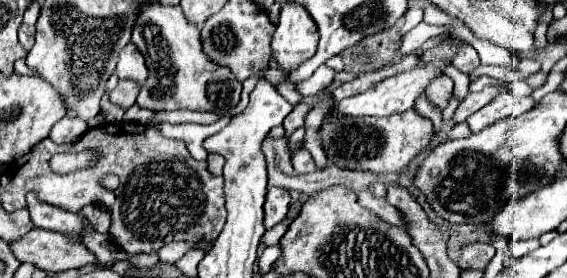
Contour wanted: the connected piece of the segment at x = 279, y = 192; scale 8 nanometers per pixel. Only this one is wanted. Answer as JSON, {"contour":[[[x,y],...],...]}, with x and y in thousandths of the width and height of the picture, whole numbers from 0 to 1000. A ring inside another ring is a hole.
{"contour":[[[474,669],[471,676],[471,712],[467,712],[467,784],[464,784],[464,806],[467,820],[481,820],[485,806],[492,806],[506,763],[510,763],[510,734],[513,734],[513,698],[510,683],[499,683],[499,676],[481,676]]]}

